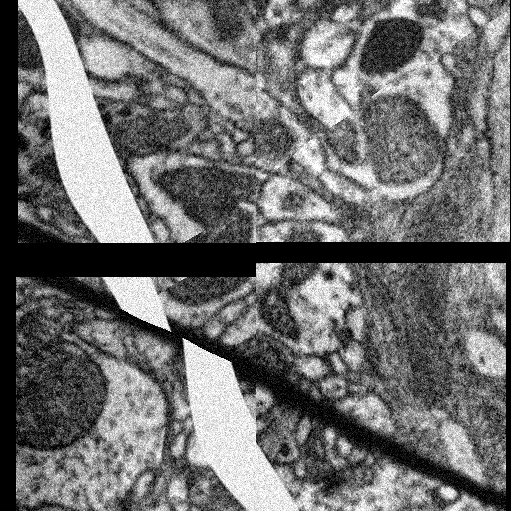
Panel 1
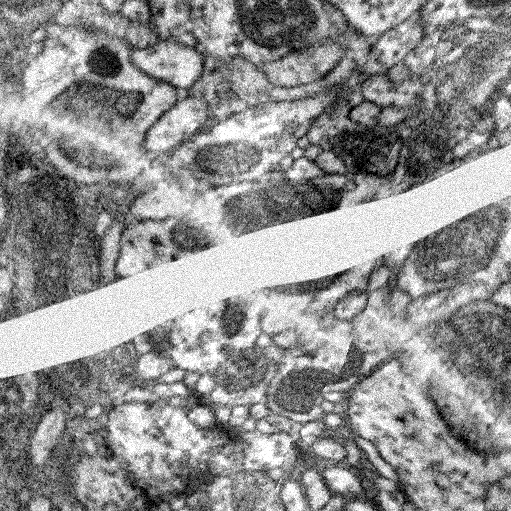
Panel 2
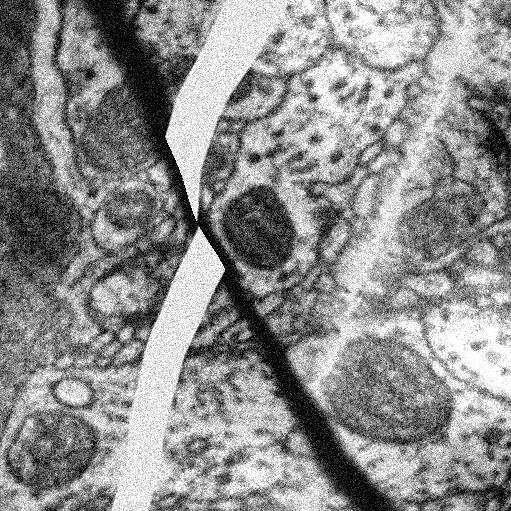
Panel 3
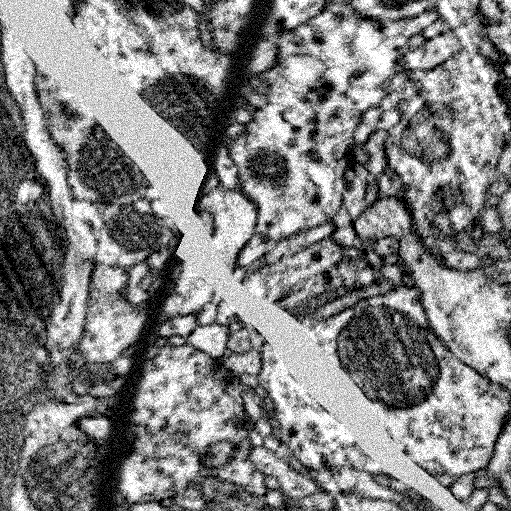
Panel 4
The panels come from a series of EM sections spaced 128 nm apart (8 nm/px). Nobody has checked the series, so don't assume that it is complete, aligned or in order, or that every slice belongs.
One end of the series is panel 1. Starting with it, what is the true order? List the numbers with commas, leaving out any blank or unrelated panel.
1, 2, 4, 3

